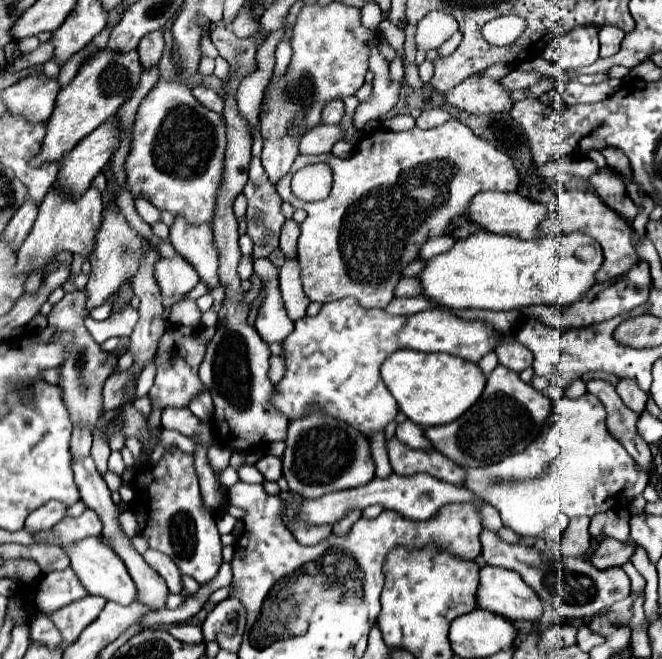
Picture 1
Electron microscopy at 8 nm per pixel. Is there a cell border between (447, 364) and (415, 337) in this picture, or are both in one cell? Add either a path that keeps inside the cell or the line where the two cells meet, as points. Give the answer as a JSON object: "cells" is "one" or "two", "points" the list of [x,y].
{"cells":"two","points":[[400,410],[380,374],[381,365],[395,351],[414,349],[424,352],[443,352],[478,363]]}

